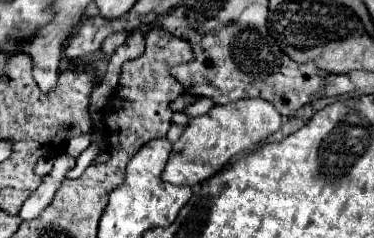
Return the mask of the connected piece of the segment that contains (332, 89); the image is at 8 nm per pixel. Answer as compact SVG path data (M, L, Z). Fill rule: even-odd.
M327 75L325 95L345 95L349 91L355 91L355 85L347 75Z

